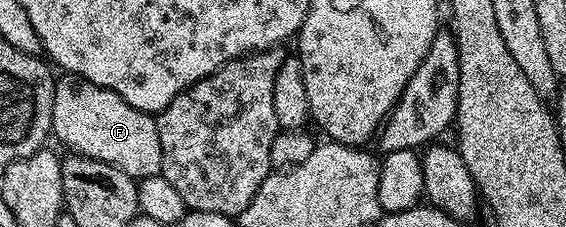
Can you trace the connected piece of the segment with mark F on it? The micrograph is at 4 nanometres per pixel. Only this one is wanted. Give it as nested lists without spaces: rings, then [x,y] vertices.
[[[63,74],[55,81],[51,131],[64,140],[72,153],[117,166],[125,174],[142,178],[162,173],[161,138],[156,117],[142,112],[113,90],[97,86],[80,76]]]

